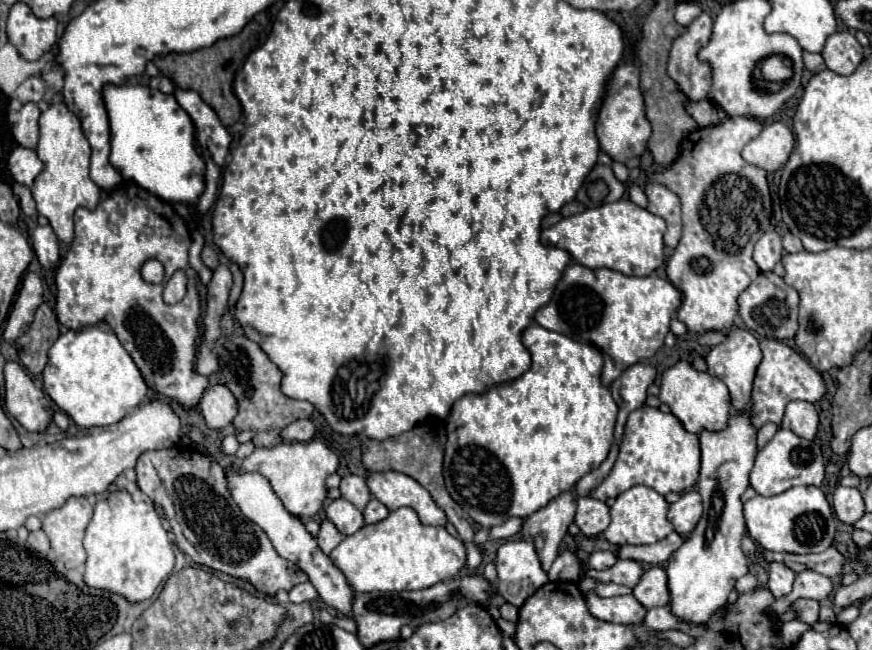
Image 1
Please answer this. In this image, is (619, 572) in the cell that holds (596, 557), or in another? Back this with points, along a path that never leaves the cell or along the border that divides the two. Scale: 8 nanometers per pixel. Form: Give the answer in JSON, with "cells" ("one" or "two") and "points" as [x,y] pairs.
{"cells":"two","points":[[588,563],[588,565],[591,568],[593,568],[593,570],[603,571],[612,568],[617,563],[618,559]]}

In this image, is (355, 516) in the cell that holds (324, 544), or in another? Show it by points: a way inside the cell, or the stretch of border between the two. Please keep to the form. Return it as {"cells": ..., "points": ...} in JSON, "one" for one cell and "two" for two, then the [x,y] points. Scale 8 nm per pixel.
{"cells":"two","points":[[323,516],[326,516],[329,520],[331,520],[331,522],[333,522],[333,524],[335,524],[335,526],[341,531],[341,534],[344,535]]}

